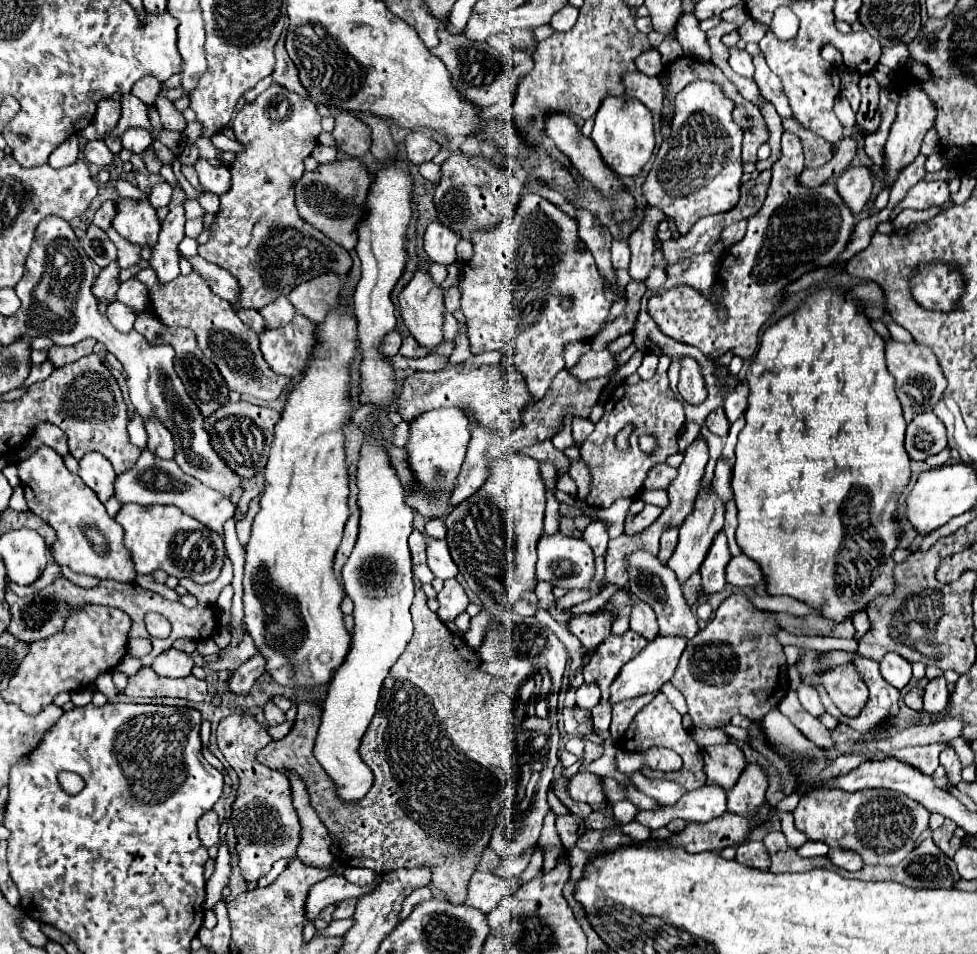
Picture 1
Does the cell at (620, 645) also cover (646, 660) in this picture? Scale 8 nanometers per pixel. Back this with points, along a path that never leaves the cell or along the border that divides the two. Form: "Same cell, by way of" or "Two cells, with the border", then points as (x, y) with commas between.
Two cells, with the border (610, 700), (609, 687), (616, 681), (620, 670), (649, 643)

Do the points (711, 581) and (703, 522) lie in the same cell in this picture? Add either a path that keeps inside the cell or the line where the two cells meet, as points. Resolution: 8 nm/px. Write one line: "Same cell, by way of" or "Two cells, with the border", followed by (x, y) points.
Two cells, with the border (699, 573), (700, 566), (708, 555), (708, 550), (712, 547), (716, 536), (723, 531)

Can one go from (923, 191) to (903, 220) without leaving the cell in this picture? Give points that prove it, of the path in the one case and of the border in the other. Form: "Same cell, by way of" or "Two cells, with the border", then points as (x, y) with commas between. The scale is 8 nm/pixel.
Two cells, with the border (893, 219), (896, 219), (900, 212), (903, 212), (907, 209), (923, 210), (926, 208), (931, 208), (932, 206), (941, 205)

